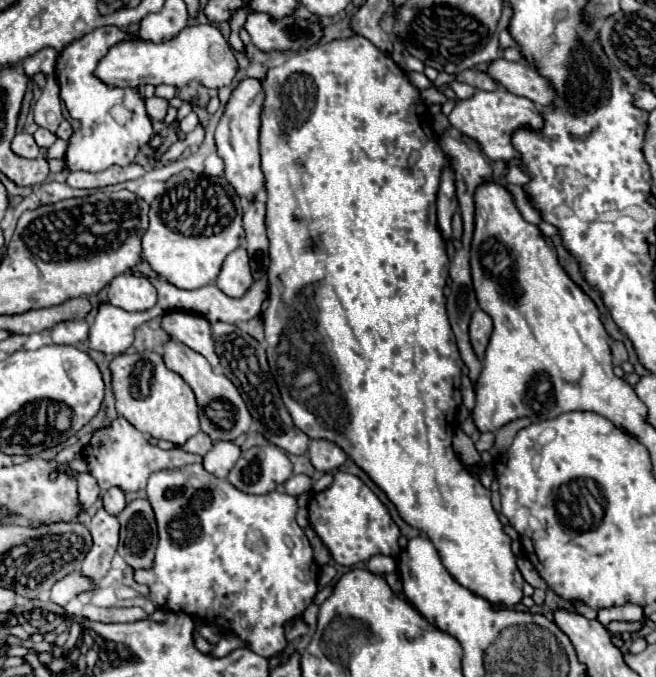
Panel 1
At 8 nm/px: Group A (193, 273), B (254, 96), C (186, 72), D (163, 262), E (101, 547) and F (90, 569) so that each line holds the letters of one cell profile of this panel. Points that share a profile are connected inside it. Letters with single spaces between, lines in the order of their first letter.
A D
B
C
E F

